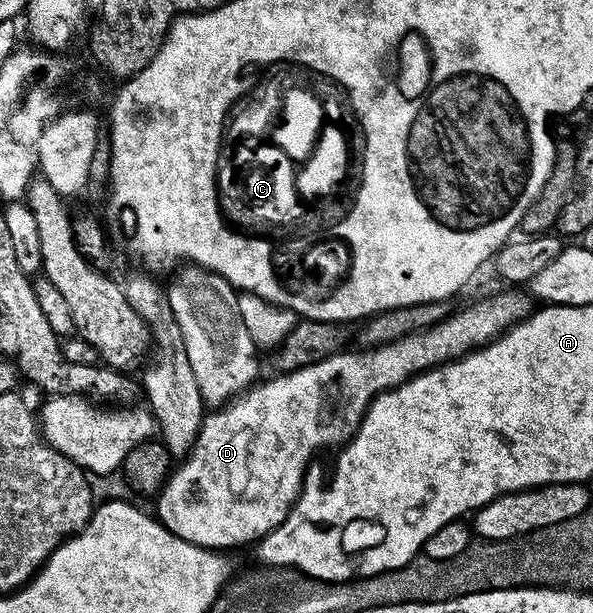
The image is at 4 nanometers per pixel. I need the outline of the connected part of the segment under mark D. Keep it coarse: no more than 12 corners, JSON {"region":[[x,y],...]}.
{"region":[[515,294],[208,412],[157,494],[202,549],[258,542],[380,393],[528,316]]}

